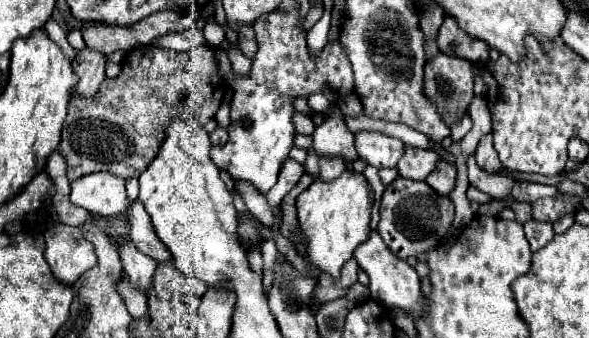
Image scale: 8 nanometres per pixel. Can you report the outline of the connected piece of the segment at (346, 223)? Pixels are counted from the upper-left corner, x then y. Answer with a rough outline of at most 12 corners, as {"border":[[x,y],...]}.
{"border":[[351,167],[297,197],[309,259],[339,279],[371,229],[373,191]]}

